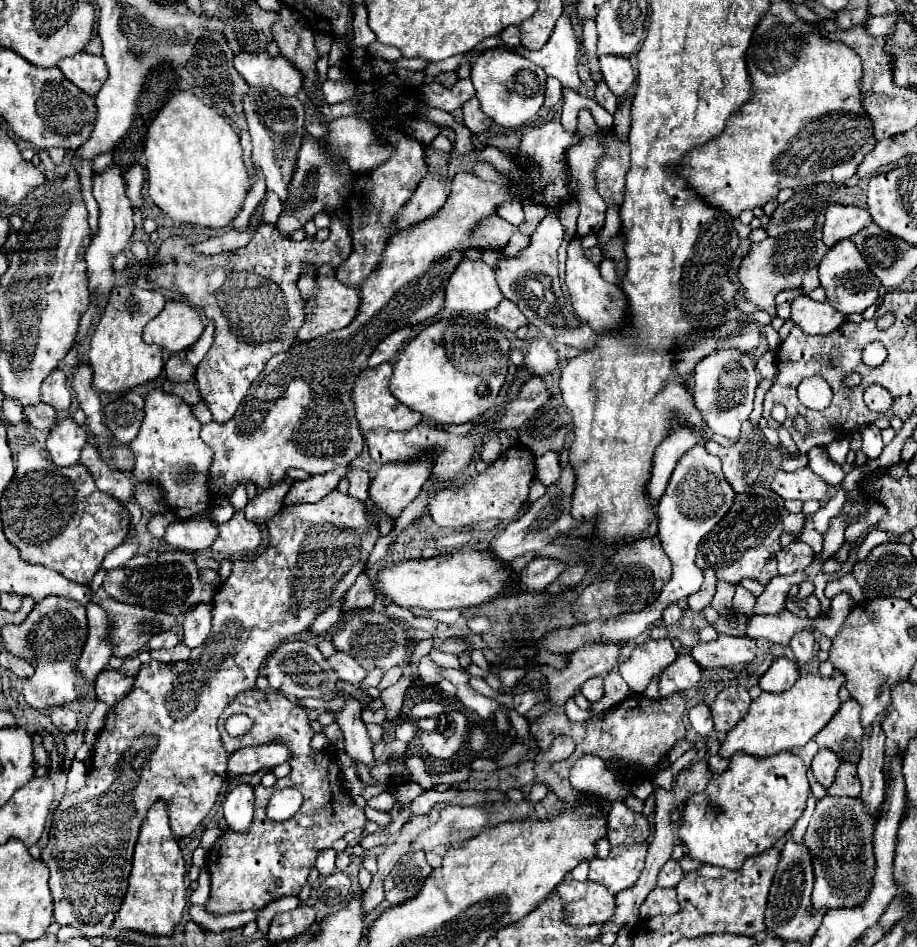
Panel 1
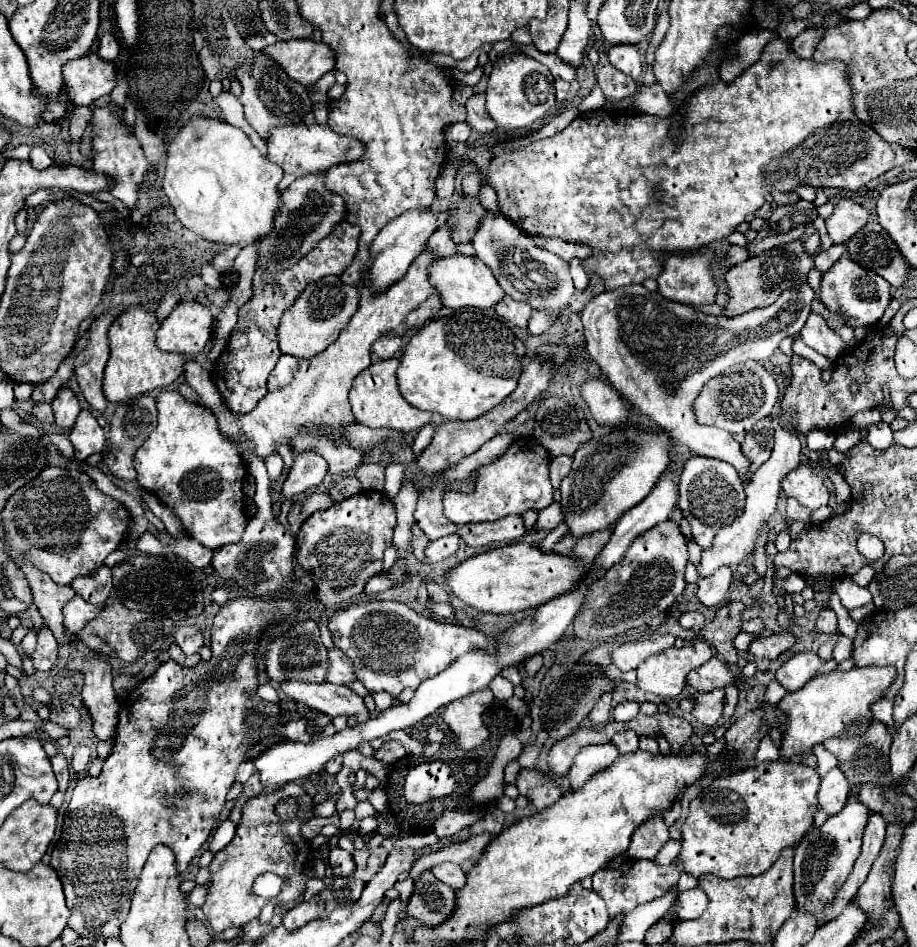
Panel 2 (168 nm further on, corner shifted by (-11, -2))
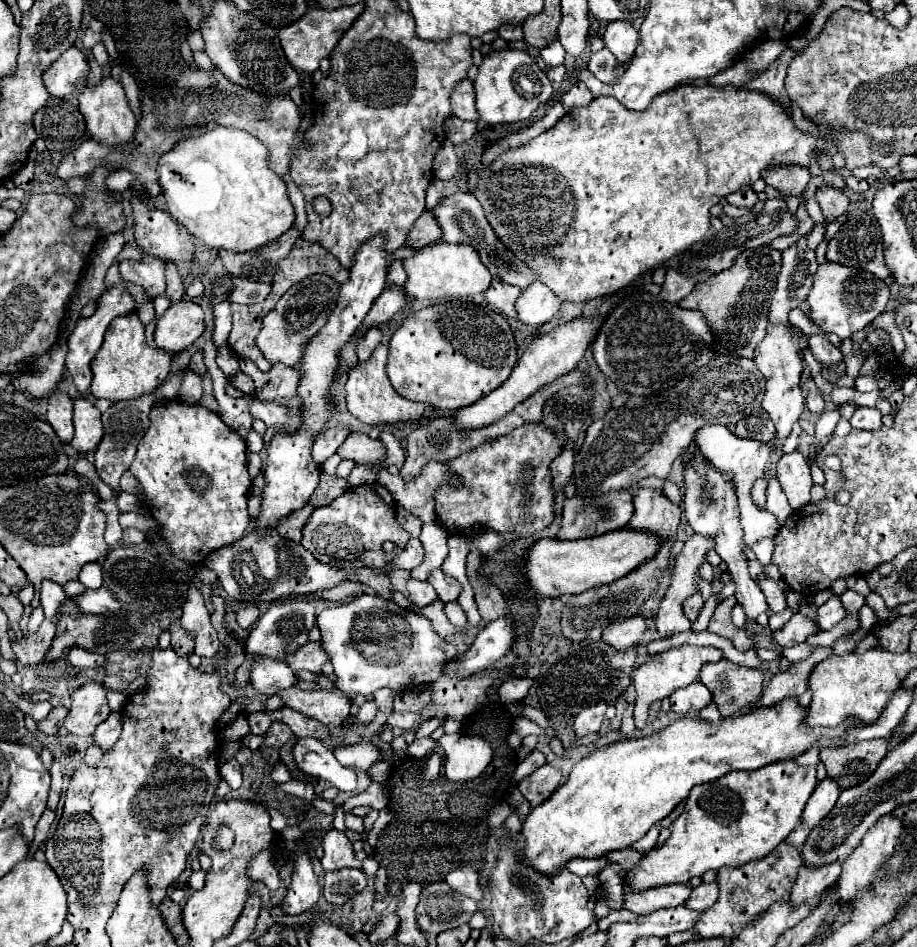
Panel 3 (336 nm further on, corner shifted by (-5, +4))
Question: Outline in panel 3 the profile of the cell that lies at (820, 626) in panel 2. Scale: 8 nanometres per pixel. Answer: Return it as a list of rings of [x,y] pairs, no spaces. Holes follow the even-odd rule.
[[[832,596],[826,604],[818,608],[818,624],[822,630],[830,630],[844,618],[846,618],[846,608],[842,606],[838,596]]]

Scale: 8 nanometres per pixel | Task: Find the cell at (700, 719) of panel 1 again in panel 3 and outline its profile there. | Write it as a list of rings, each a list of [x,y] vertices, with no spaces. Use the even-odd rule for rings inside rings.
[[[694,682],[682,690],[672,692],[672,696],[670,696],[672,712],[676,712],[680,716],[698,714],[708,702],[712,702],[712,696],[710,696],[710,690],[702,682]]]

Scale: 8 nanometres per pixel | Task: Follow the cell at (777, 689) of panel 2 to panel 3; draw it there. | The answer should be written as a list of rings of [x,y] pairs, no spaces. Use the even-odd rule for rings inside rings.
[[[816,646],[806,660],[794,664],[788,672],[780,672],[778,676],[774,676],[756,706],[772,706],[772,704],[778,704],[786,696],[804,694],[808,690],[808,678],[812,674],[814,666],[832,654],[834,654],[832,646]]]

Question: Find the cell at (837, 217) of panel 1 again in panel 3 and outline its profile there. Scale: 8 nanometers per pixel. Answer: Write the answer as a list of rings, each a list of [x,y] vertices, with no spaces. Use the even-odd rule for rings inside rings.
[[[824,184],[820,190],[816,190],[816,200],[820,202],[820,208],[828,220],[836,220],[842,216],[850,204],[846,194],[830,184]]]

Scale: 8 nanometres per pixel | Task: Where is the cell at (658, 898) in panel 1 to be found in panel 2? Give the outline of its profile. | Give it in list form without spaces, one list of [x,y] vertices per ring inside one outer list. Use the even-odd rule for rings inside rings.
[[[700,888],[684,890],[678,894],[678,904],[676,904],[676,916],[680,920],[694,920],[698,918],[708,906],[708,898]]]

